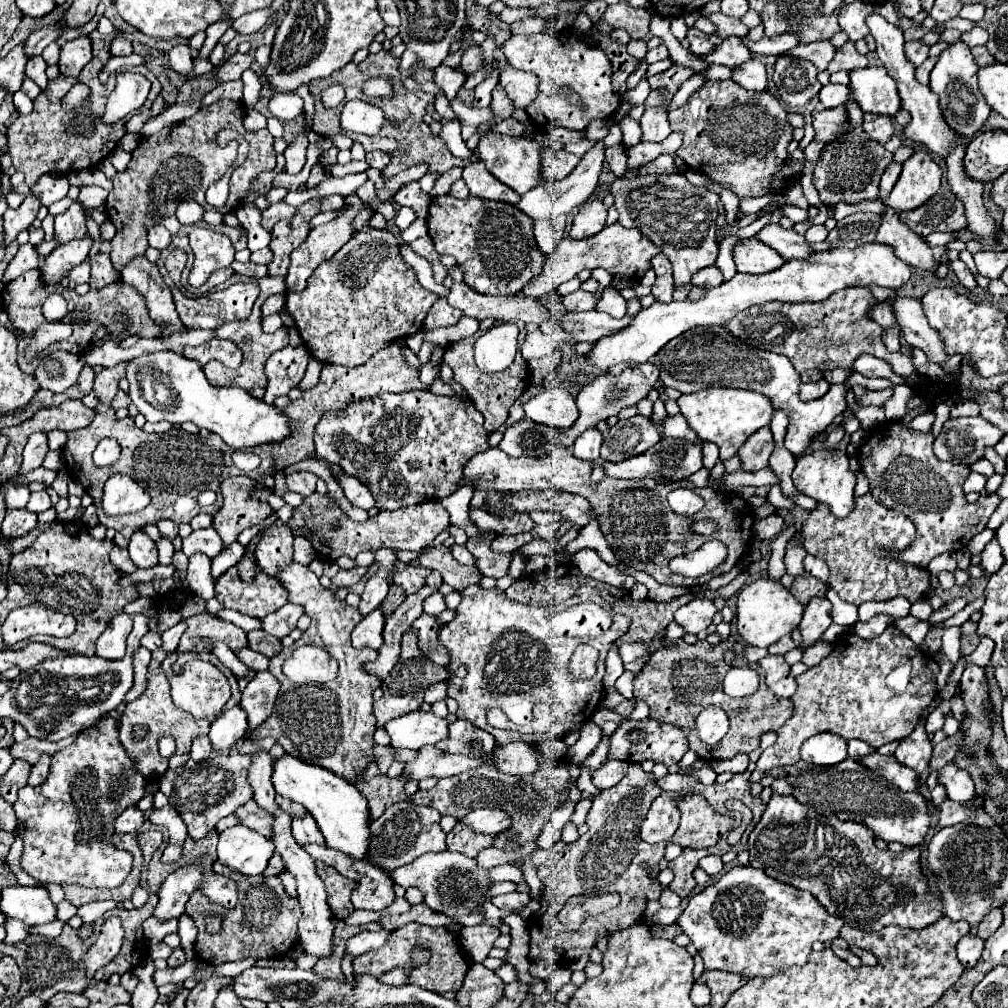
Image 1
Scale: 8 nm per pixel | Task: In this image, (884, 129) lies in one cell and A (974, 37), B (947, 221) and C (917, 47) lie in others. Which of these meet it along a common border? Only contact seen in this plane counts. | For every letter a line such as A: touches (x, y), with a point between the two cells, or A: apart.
A: apart
B: apart
C: apart

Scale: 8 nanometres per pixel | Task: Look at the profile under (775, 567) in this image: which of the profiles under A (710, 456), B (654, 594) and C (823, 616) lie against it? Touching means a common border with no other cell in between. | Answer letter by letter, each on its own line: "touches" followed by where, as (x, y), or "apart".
A: apart
B: apart
C: apart

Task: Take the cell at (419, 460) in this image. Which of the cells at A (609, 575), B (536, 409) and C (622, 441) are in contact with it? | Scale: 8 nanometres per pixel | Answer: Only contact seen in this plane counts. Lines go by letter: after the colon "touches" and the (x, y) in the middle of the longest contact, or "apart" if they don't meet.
A: apart
B: apart
C: apart

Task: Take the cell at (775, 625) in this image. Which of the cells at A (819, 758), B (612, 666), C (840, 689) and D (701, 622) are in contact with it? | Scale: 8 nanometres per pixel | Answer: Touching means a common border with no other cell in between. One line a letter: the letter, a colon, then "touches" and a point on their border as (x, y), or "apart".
A: apart
B: apart
C: apart
D: apart

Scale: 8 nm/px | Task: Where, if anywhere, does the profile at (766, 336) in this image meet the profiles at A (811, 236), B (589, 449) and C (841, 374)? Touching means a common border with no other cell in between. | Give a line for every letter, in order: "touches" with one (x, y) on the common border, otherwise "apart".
A: apart
B: apart
C: touches (839, 367)

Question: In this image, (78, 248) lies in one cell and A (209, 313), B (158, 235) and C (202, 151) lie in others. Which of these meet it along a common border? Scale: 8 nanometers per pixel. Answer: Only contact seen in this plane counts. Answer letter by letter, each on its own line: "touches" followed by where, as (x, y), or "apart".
A: apart
B: apart
C: apart

